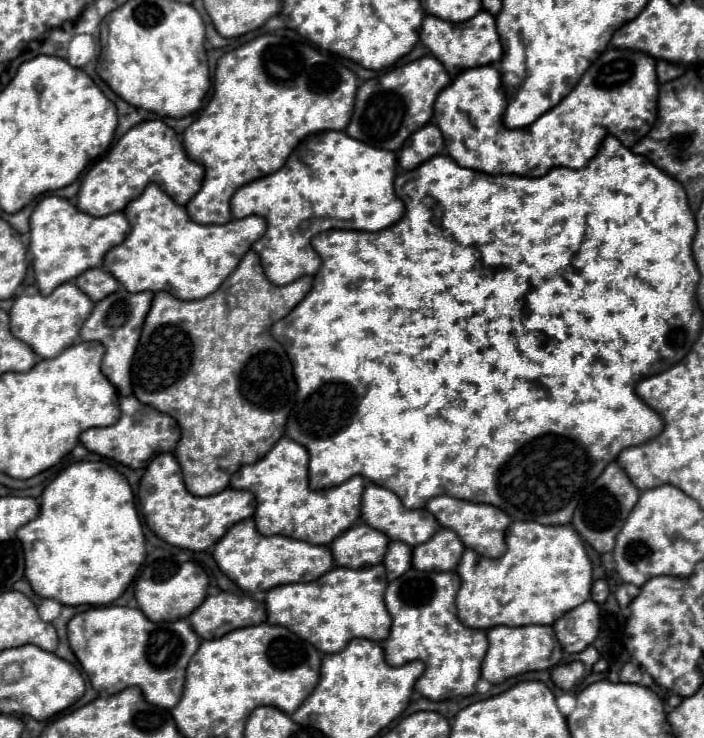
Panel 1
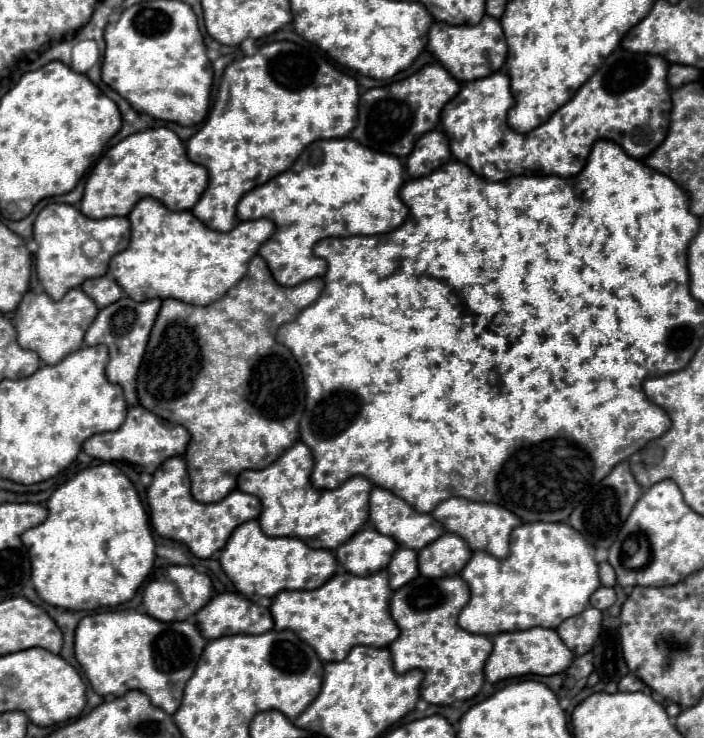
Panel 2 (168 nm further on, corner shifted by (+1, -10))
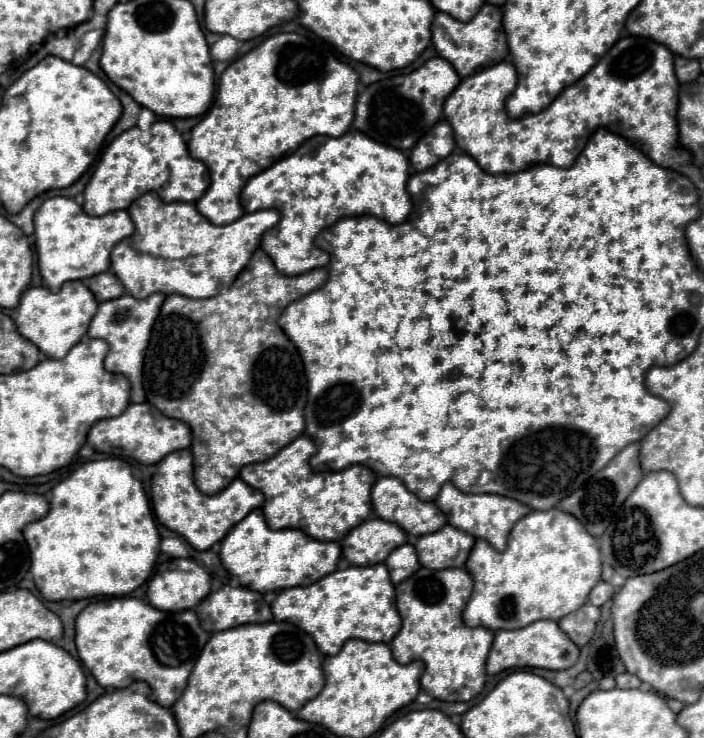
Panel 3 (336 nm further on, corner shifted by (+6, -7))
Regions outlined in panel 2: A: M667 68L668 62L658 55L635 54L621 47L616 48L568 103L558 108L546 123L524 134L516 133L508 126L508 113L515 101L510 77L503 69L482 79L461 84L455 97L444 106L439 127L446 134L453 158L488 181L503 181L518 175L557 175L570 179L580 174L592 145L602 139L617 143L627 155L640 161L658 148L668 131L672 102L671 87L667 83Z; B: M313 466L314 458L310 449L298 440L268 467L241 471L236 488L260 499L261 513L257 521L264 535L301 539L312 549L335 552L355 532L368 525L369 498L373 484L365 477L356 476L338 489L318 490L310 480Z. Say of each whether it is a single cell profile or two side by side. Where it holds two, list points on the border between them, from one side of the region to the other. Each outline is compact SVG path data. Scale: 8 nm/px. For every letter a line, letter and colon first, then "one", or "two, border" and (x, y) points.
A: one
B: one

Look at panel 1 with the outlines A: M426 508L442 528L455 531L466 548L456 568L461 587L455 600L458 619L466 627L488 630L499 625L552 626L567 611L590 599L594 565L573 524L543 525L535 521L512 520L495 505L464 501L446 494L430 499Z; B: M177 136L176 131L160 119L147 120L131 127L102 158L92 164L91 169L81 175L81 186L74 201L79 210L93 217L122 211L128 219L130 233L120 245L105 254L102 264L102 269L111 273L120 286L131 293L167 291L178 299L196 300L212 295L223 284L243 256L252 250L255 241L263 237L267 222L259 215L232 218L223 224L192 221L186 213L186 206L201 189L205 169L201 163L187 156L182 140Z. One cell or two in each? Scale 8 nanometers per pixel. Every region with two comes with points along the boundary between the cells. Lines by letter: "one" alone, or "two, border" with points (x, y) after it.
A: two, border (512, 520), (505, 530), (506, 548), (498, 556), (485, 556), (473, 548), (466, 548)
B: two, border (185, 206), (173, 200), (157, 183), (151, 182), (124, 207), (124, 211)

